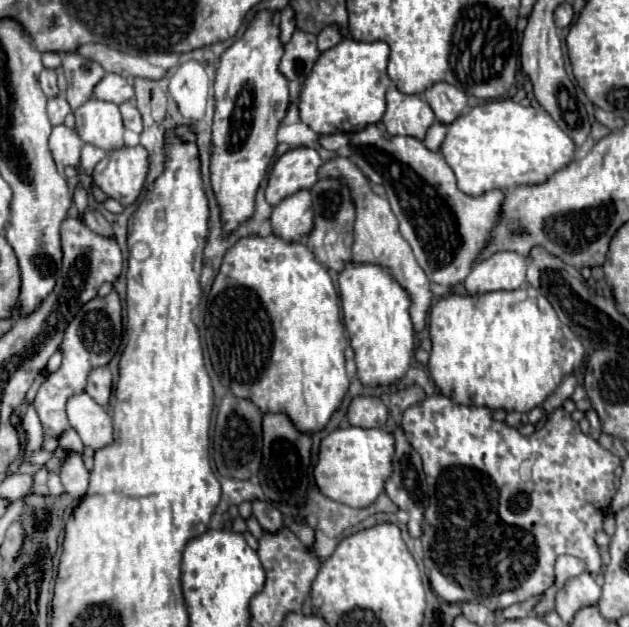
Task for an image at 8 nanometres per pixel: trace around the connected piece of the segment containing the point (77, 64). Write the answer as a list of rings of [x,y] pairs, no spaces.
[[[68,52],[62,60],[62,70],[68,80],[68,90],[66,90],[66,100],[76,110],[80,104],[84,104],[90,96],[98,80],[106,74],[100,64],[94,60],[88,60],[76,52]]]

